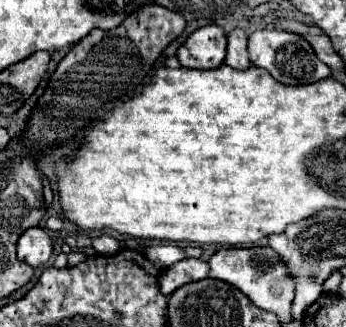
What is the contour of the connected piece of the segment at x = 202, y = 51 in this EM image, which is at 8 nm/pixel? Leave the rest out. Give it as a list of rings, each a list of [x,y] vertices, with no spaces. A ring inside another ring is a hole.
[[[206,25],[202,29],[196,29],[176,51],[176,57],[182,67],[214,69],[224,63],[226,33],[218,25]]]

